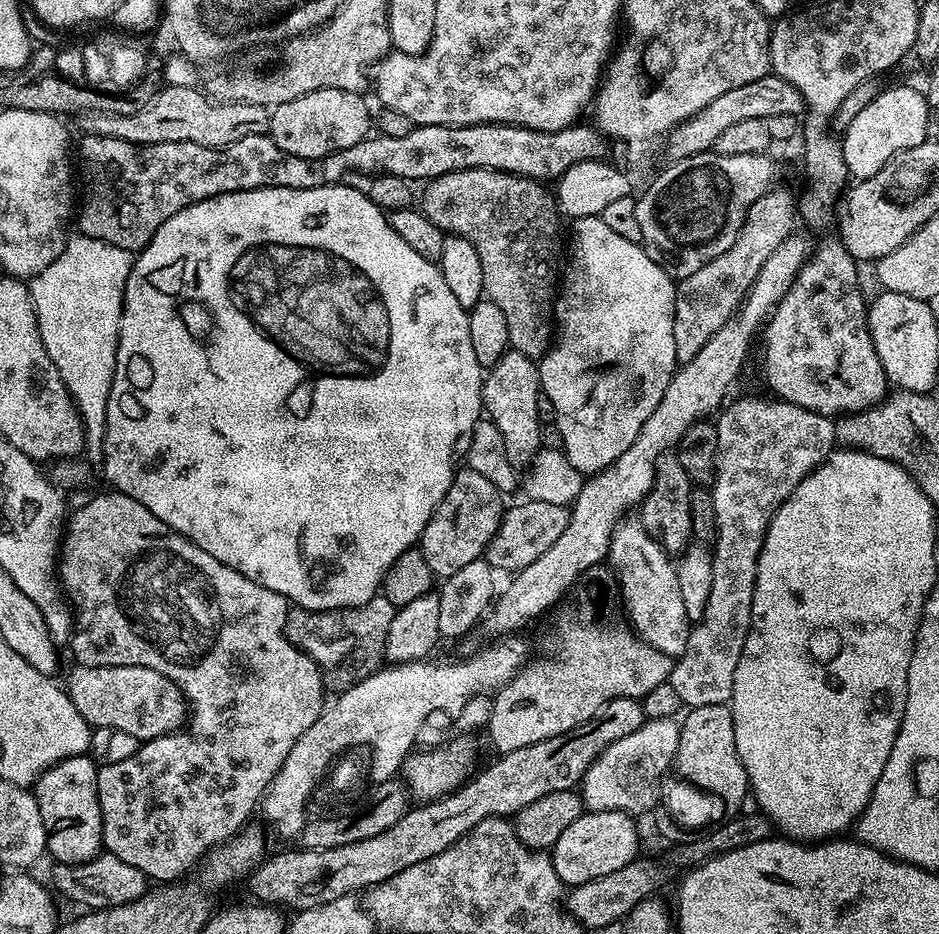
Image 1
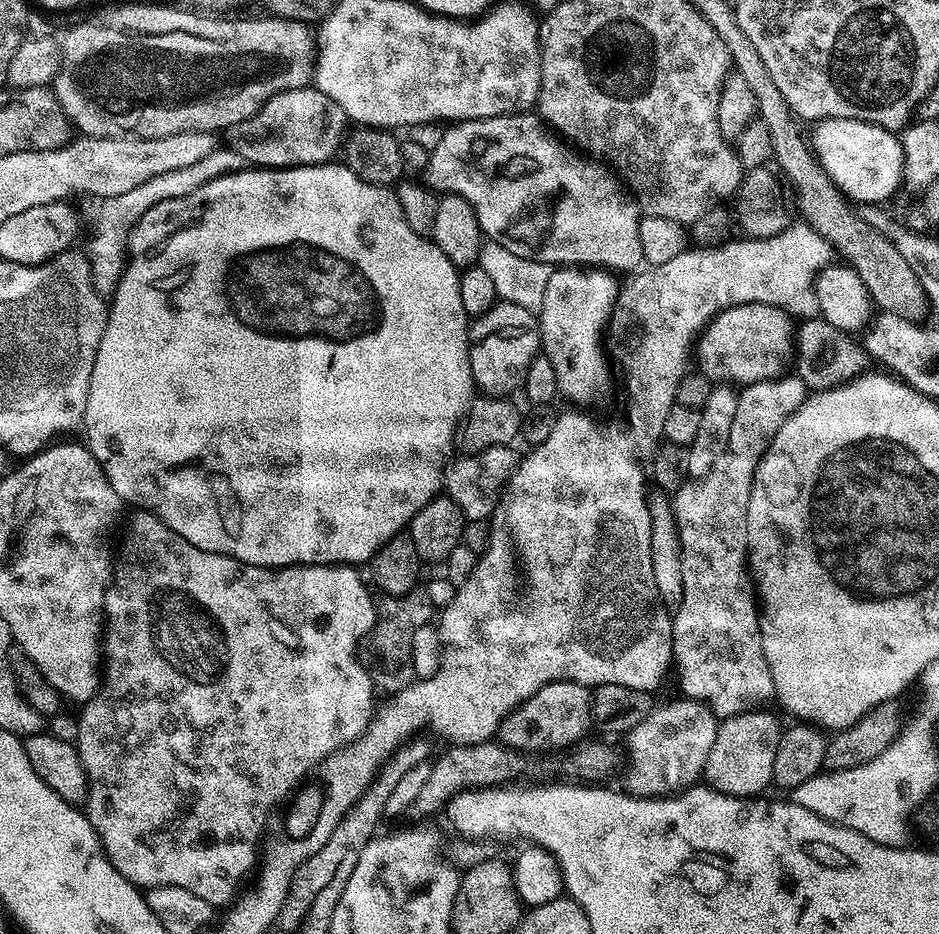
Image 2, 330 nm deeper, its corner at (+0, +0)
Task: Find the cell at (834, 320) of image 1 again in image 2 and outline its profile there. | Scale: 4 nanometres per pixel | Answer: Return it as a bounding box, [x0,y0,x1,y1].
[694,304,794,386]

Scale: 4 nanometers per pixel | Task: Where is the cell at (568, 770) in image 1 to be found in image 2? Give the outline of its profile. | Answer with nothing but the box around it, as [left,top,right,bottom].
[499,680,592,752]

